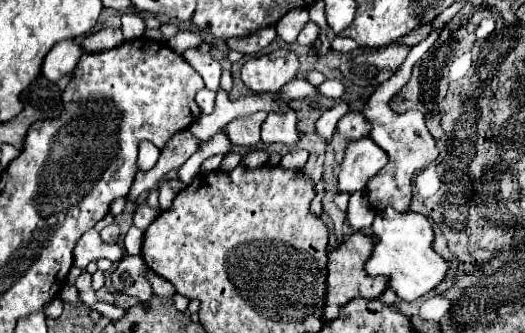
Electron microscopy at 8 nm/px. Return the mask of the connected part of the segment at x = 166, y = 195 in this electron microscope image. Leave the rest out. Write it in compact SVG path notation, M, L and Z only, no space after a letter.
M162 182L160 188L158 188L158 202L160 202L160 210L168 210L172 200L174 200L176 192L170 188L168 182Z

